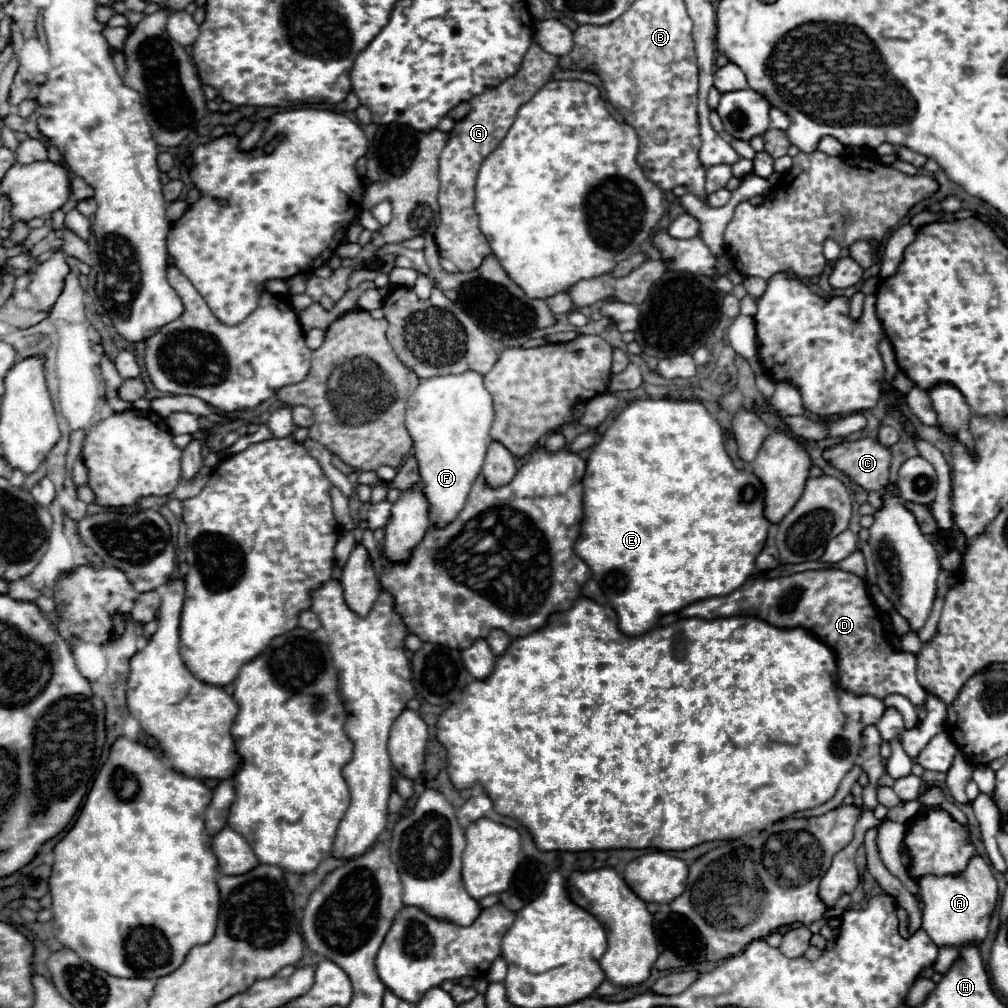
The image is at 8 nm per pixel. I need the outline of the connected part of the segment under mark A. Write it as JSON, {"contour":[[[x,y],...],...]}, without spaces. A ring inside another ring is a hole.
{"contour":[[[974,854],[960,874],[946,874],[946,876],[926,874],[926,876],[920,876],[920,878],[916,878],[916,886],[918,886],[920,902],[924,904],[922,928],[926,930],[926,934],[930,934],[930,938],[938,946],[962,946],[964,942],[980,942],[986,938],[990,916],[992,916],[994,906],[998,902],[998,884],[996,884],[996,878],[992,874],[992,866],[982,856]]]}

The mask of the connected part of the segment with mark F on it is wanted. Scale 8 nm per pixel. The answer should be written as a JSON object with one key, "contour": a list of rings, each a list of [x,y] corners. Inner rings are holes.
{"contour":[[[474,370],[424,378],[410,396],[406,428],[414,440],[414,456],[418,458],[420,482],[430,502],[430,518],[438,528],[452,522],[464,508],[492,440],[492,420],[492,396],[484,386],[484,376]]]}

